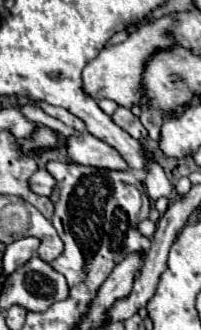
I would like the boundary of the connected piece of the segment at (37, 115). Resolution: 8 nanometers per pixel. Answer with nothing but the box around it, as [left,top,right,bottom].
[20,105,78,137]

